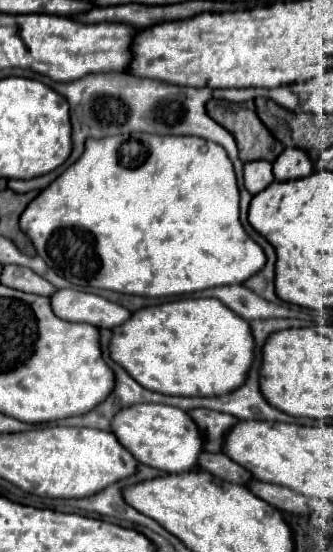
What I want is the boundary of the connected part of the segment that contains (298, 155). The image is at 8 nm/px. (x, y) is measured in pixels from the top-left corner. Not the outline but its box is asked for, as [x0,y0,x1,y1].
[273,149,315,181]

